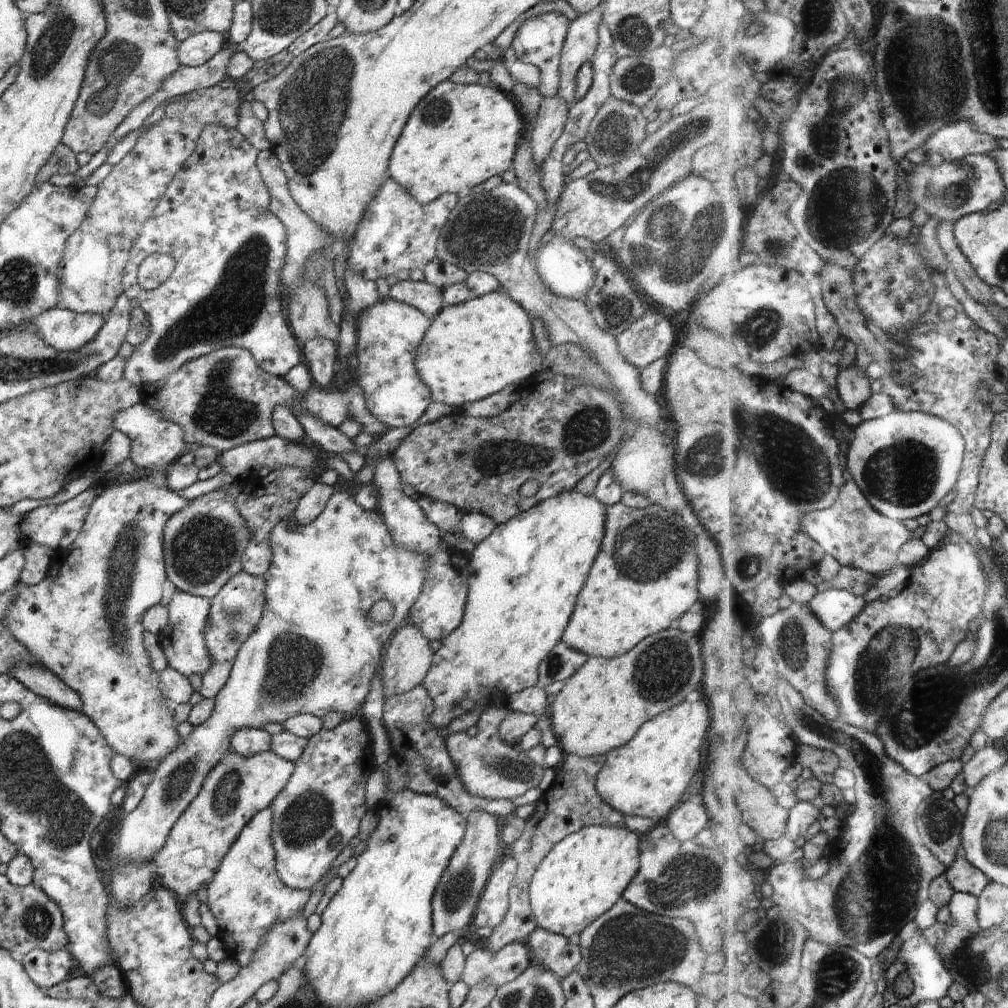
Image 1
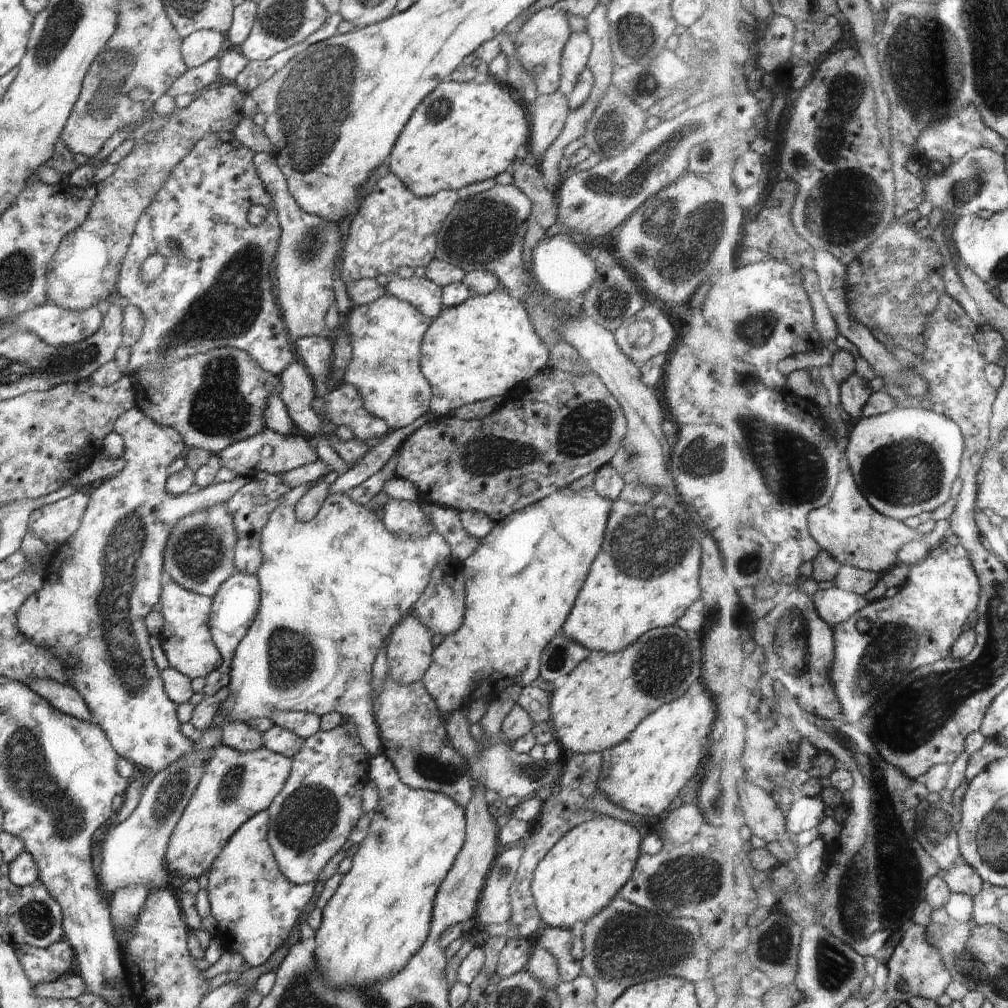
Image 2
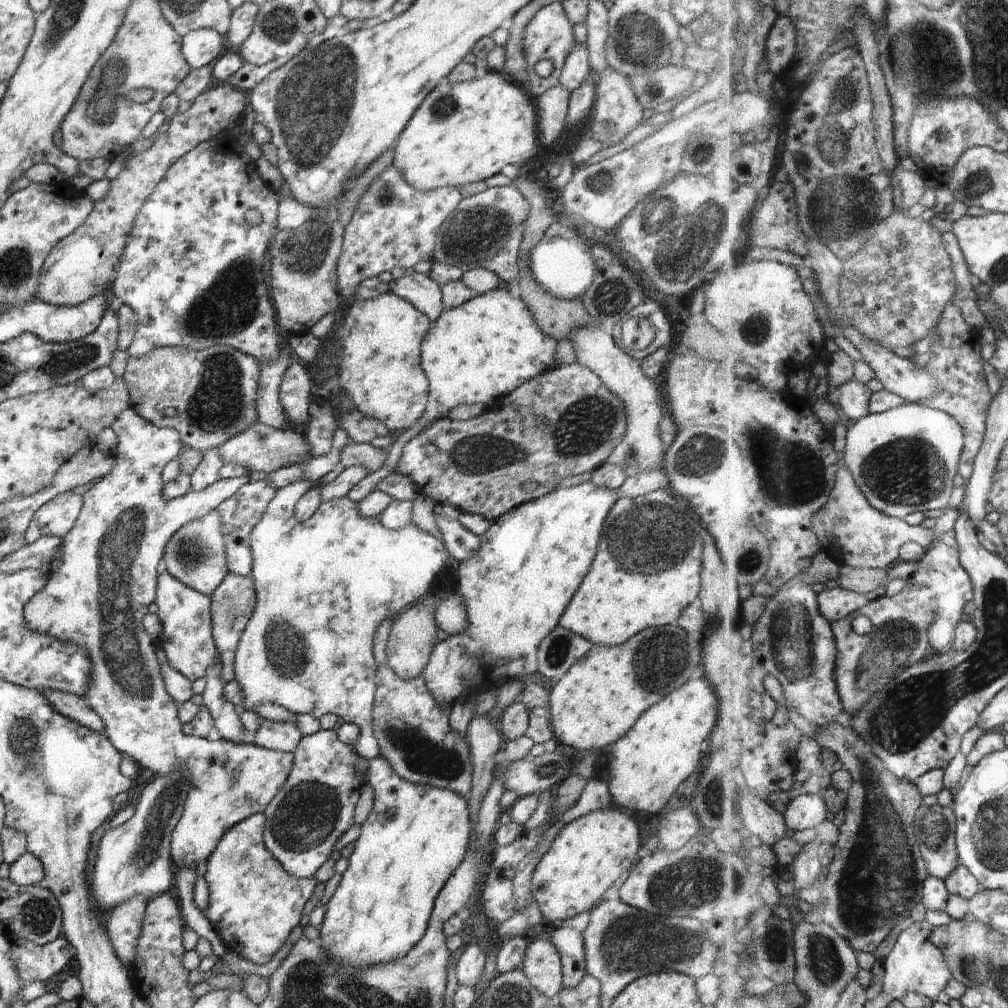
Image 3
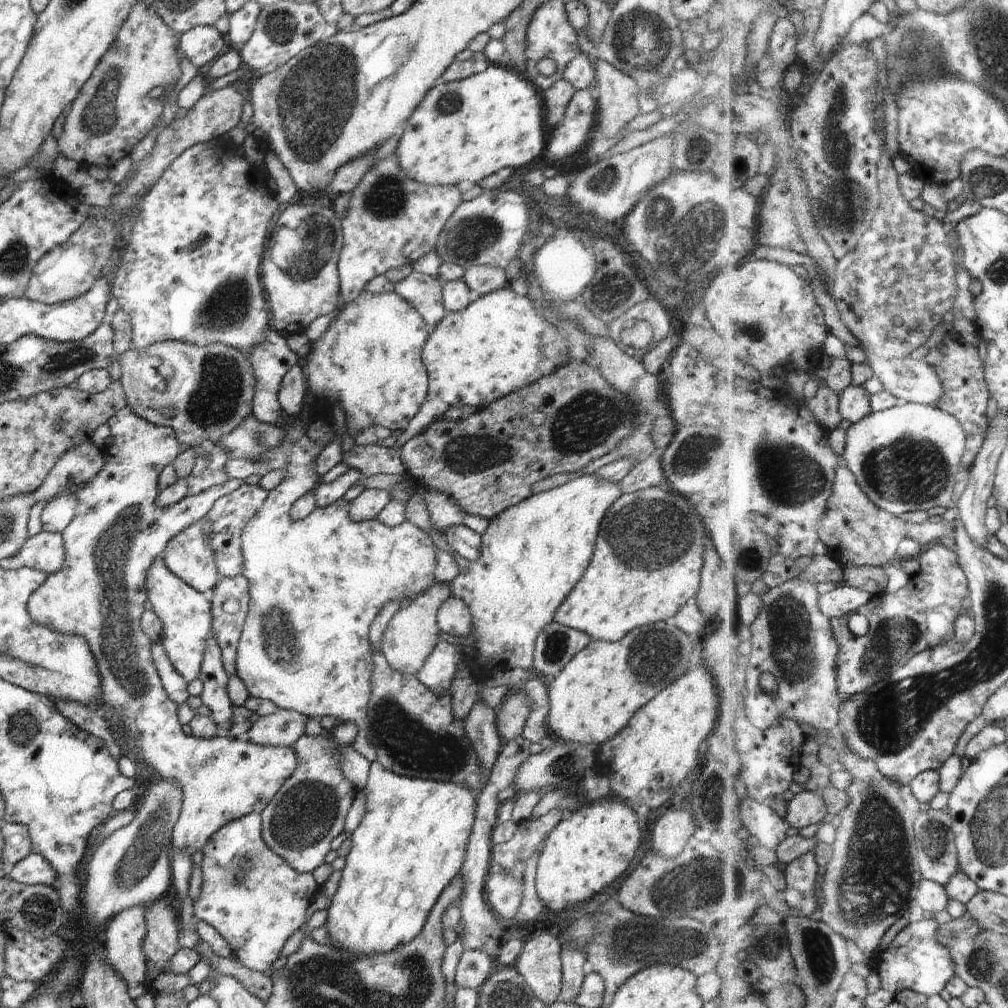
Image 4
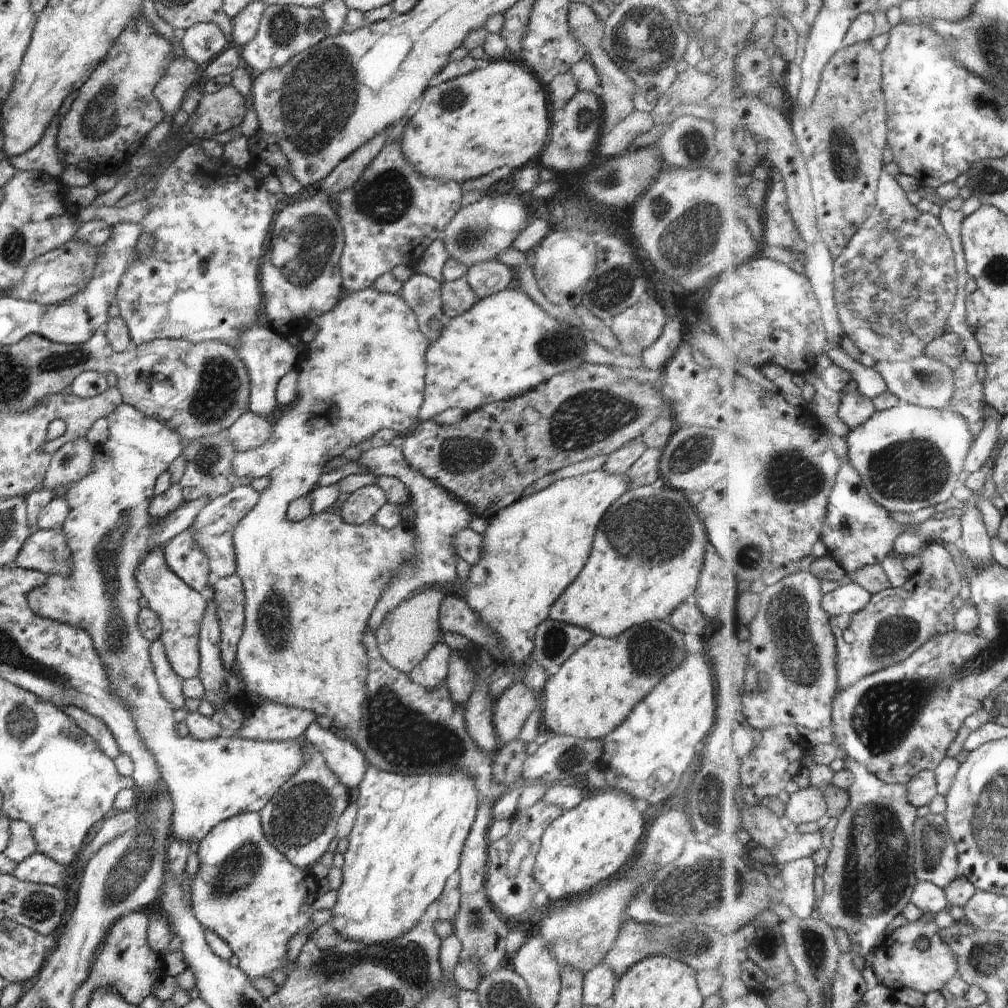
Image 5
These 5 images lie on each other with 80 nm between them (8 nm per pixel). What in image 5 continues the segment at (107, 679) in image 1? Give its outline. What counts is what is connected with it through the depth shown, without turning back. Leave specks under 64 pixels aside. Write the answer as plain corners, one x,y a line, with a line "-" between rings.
120,404
106,416
108,424
108,439
104,445
97,448
92,456
92,470
72,482
70,489
62,497
66,500
70,512
62,524
66,534
66,542
72,550
72,572
64,576
50,576
44,586
32,590
28,594
30,610
42,618
50,618
62,624
70,624
82,628
90,634
98,656
106,668
110,690
118,694
118,698
126,704
132,718
136,720
138,734
144,746
152,752
162,783
172,800
172,837
182,842
199,842
220,822
233,818
244,812
260,813
278,793
284,783
304,766
304,752
296,740
279,742
261,742
225,735
212,740
200,741
191,737
178,736
174,720
174,706
166,702
160,694
158,682
154,674
149,648
151,643
140,634
138,618
140,615
139,600
142,598
136,582
136,568
146,558
150,550
160,544
165,545
178,534
192,526
194,518
208,506
206,498
192,502
191,506
180,507
163,525
154,525
148,516
148,506
153,500
157,478
183,454
182,438
176,430
162,424
160,420
144,416
136,408
128,404

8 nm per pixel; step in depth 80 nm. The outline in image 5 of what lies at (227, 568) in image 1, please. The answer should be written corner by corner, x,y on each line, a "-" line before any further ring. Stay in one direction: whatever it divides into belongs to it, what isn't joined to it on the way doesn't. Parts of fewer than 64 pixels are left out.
184,530
164,545
166,564
186,586
202,592
210,578
209,560
194,540
194,530

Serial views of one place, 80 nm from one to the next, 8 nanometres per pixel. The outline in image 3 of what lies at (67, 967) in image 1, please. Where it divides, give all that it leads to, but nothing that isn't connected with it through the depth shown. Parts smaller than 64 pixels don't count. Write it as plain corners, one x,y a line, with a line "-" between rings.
12,936
10,942
11,957
25,984
52,978
64,970
74,957
74,948
66,937
58,937
44,946
16,936

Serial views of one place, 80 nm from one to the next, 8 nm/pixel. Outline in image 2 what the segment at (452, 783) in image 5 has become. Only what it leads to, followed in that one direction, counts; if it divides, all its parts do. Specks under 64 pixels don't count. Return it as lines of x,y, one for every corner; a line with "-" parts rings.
384,755
371,757
368,776
379,792
377,808
371,813
367,835
350,870
322,909
321,925
315,932
313,956
330,989
367,989
383,979
394,978
410,962
426,942
434,897
465,841
465,810
449,796
406,786

